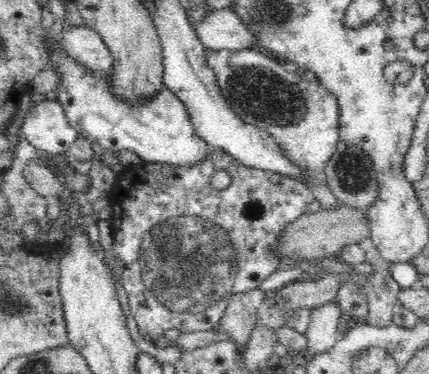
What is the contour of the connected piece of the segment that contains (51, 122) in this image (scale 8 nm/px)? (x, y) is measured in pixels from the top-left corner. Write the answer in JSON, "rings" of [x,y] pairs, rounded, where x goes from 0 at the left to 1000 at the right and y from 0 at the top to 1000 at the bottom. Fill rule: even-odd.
{"rings":[[[105,265],[63,297],[49,350],[56,366],[103,409],[159,409],[184,350],[161,334],[147,281],[133,265]]]}

